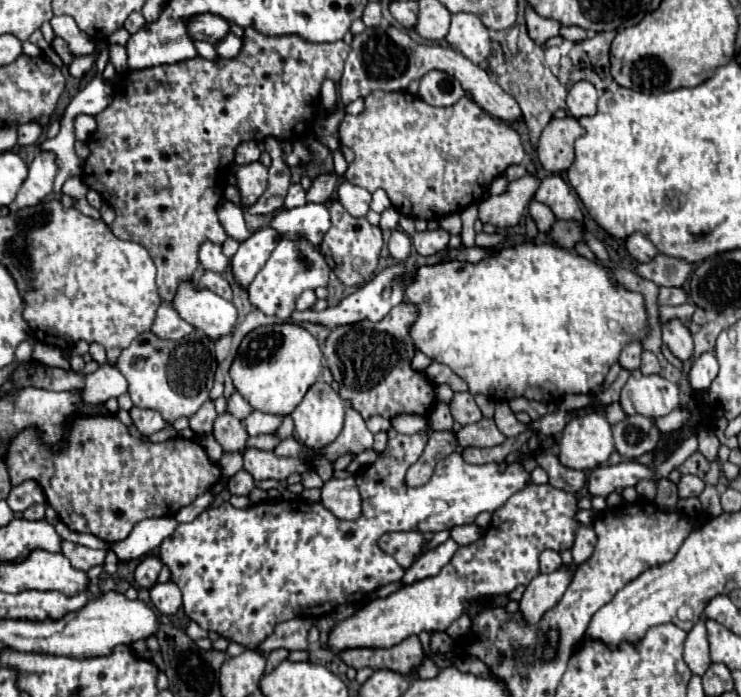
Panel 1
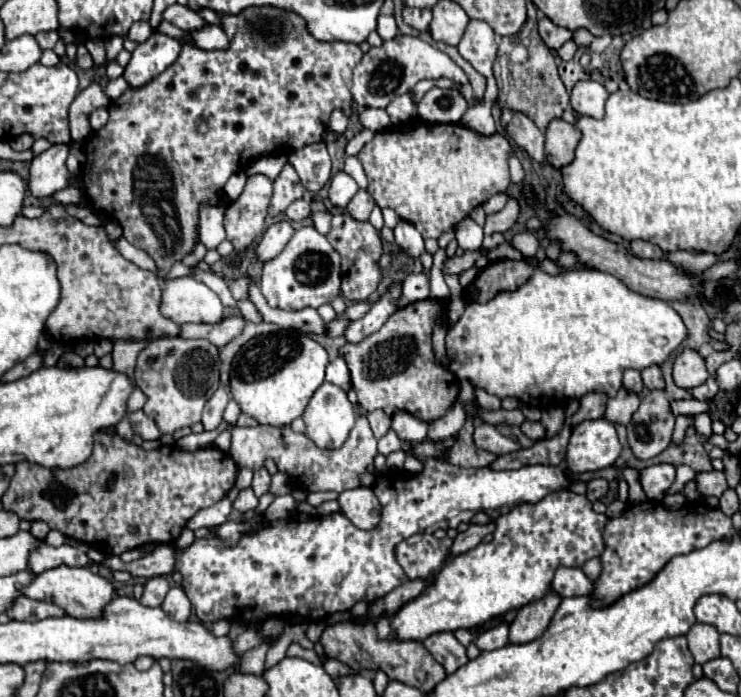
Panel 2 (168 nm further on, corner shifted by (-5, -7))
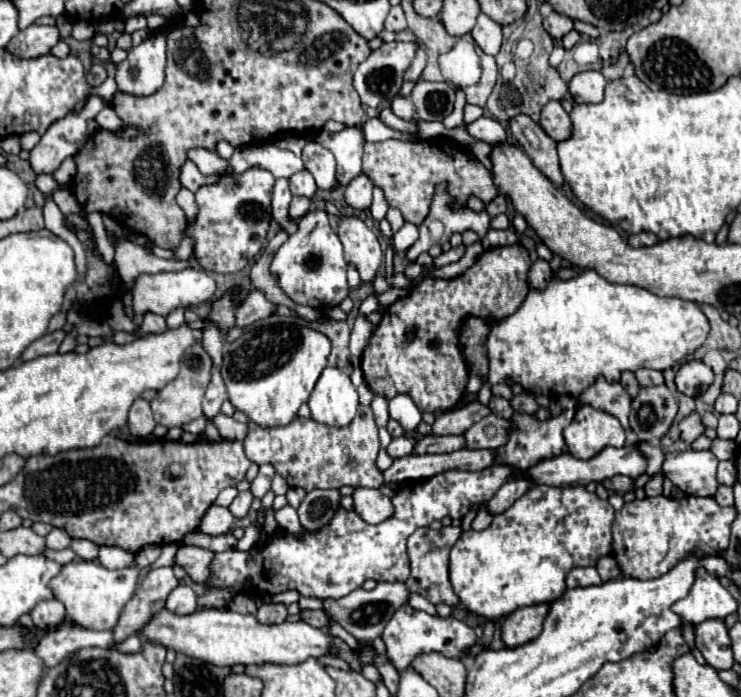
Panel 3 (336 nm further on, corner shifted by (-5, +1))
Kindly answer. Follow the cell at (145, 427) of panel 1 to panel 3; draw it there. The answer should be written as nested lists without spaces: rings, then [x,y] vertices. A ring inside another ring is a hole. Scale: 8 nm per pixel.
[[[137,398],[131,406],[131,412],[129,412],[129,430],[133,436],[139,436],[139,438],[145,438],[153,432],[155,428],[155,420],[153,420],[153,412],[151,412],[151,406],[147,400],[143,398]]]

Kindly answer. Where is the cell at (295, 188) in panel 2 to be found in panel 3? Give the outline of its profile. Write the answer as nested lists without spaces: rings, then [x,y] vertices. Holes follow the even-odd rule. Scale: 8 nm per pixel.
[[[301,170],[301,172],[293,174],[293,176],[291,176],[291,192],[293,192],[295,196],[311,198],[311,196],[317,192],[315,178],[313,178],[307,170]]]

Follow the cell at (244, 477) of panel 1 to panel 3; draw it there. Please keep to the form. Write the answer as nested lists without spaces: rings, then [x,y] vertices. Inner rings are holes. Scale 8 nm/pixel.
[[[247,490],[247,492],[239,492],[239,496],[231,502],[229,510],[235,518],[245,518],[249,508],[251,508],[251,500],[253,500],[253,494]]]

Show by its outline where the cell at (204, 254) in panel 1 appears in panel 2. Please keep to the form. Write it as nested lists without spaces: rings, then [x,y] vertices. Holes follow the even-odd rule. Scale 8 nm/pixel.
[[[205,206],[205,208],[201,208],[199,242],[207,250],[215,250],[227,238],[225,230],[223,230],[223,214],[225,214],[225,208],[221,208],[221,206]]]

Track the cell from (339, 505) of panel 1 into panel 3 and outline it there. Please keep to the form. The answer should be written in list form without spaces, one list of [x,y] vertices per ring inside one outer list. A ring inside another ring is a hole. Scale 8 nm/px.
[[[357,488],[353,494],[353,500],[355,500],[355,512],[369,524],[385,522],[395,512],[391,498],[383,496],[379,490]]]

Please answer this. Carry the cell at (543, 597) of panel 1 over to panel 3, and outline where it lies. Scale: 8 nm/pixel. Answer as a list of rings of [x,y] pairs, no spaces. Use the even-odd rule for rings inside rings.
[[[537,604],[517,608],[513,614],[509,614],[501,626],[501,640],[505,642],[505,646],[515,648],[535,640],[541,634],[541,626],[547,612],[547,604]]]

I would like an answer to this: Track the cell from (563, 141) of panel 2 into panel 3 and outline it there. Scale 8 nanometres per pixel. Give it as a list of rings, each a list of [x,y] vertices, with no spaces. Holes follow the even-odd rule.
[[[547,102],[547,106],[543,106],[539,124],[555,142],[567,140],[571,136],[571,128],[573,128],[569,114],[563,110],[563,106],[559,102]]]

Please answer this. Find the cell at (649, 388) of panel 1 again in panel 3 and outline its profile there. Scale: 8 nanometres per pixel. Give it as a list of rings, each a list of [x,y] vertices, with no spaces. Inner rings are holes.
[[[597,378],[581,396],[581,404],[591,404],[597,410],[603,410],[611,416],[615,416],[621,426],[627,430],[629,428],[629,410],[631,410],[631,398],[625,392],[625,388],[615,382],[607,382],[605,378]]]

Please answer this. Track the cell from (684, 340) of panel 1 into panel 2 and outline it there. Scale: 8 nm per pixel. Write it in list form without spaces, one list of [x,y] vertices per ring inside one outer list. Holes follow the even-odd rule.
[[[685,348],[673,364],[673,380],[681,388],[693,388],[703,384],[709,378],[709,372],[705,368],[705,360],[699,356],[697,350]]]

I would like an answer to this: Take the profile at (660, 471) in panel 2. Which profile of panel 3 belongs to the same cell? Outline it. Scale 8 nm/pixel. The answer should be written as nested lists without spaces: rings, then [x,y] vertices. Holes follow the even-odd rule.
[[[687,450],[675,458],[667,458],[663,474],[689,496],[713,496],[717,490],[717,456],[709,450]]]

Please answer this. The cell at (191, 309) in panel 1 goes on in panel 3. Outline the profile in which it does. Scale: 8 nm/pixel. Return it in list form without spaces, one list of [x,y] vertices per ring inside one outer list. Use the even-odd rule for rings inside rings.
[[[185,268],[179,272],[159,272],[159,274],[141,274],[131,286],[131,300],[133,300],[133,322],[139,324],[143,322],[143,316],[147,312],[167,316],[173,308],[183,306],[197,306],[203,302],[209,302],[215,294],[215,280],[203,272],[203,270],[193,270]]]

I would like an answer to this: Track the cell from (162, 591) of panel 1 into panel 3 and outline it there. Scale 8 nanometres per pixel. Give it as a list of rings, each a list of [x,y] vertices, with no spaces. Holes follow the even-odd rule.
[[[183,582],[169,594],[167,598],[167,610],[171,610],[173,614],[193,614],[197,610],[197,596],[195,592],[185,586]]]

